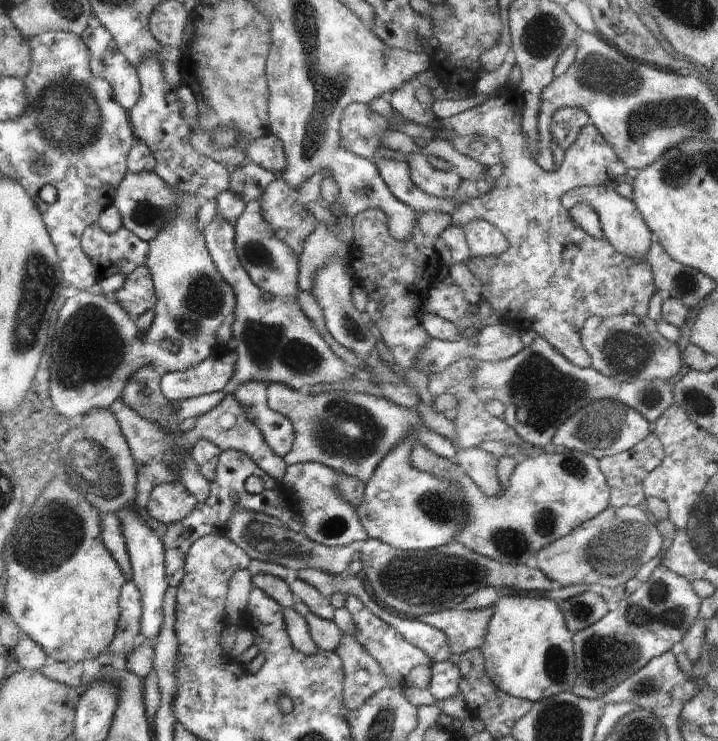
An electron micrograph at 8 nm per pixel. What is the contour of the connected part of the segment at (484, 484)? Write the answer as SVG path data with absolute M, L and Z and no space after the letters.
M479 446L458 449L455 461L459 468L476 484L481 496L494 497L500 492L496 466L498 457Z

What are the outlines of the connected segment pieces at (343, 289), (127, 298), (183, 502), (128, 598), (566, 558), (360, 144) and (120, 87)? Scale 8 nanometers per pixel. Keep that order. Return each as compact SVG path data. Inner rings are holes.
M332 261L321 268L315 276L311 293L316 297L322 307L326 328L330 336L354 352L360 359L367 357L375 348L377 340L382 340L378 327L365 317L362 308L355 306L352 300L353 285L356 284L354 276L349 271L348 261Z
M144 264L125 276L123 287L113 294L113 299L130 316L137 318L156 306L157 292L150 269Z
M180 481L162 483L152 489L147 502L147 514L168 526L187 517L198 502Z
M125 581L119 594L118 626L108 650L114 655L128 656L138 644L141 634L142 601L134 581Z
M609 505L570 534L538 550L532 557L532 565L562 587L585 584L599 594L603 586L616 588L628 582L663 547L662 536L639 507Z
M352 103L341 116L341 145L359 157L372 160L390 127L388 120L374 112L370 105Z
M102 25L97 28L88 26L80 38L88 47L92 74L106 80L112 87L116 102L129 111L139 101L141 93L137 68L128 62Z

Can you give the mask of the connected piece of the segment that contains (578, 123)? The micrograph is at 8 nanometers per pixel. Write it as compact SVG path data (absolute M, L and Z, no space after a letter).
M573 108L558 109L550 123L553 142L565 151L578 138L582 127L587 124L589 116Z

